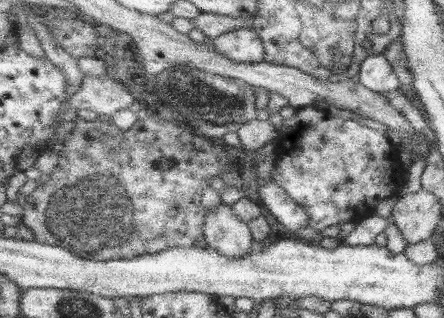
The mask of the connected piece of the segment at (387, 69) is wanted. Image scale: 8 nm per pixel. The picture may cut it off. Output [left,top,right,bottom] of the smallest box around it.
[358,54,400,91]

